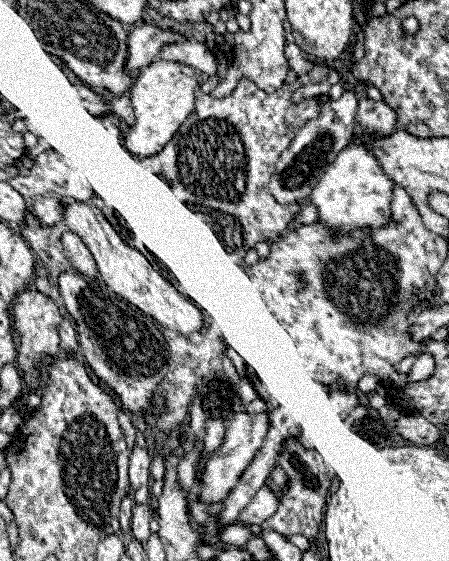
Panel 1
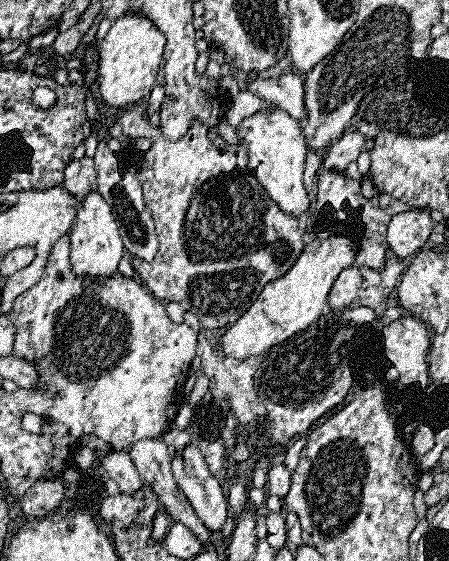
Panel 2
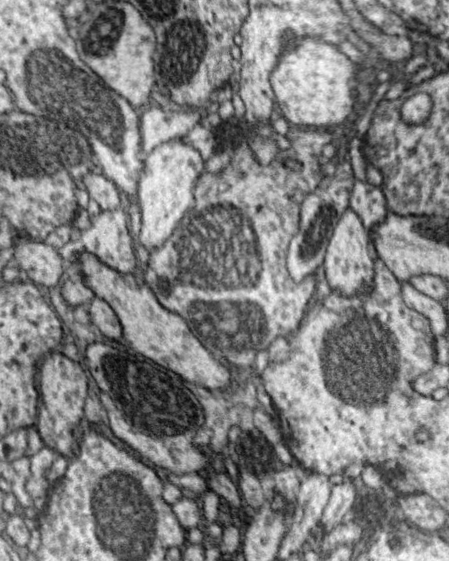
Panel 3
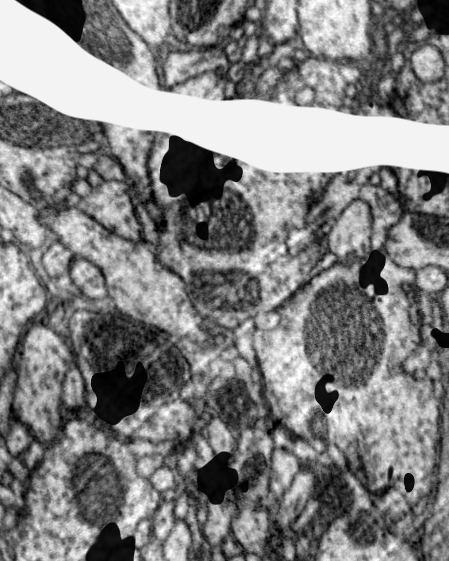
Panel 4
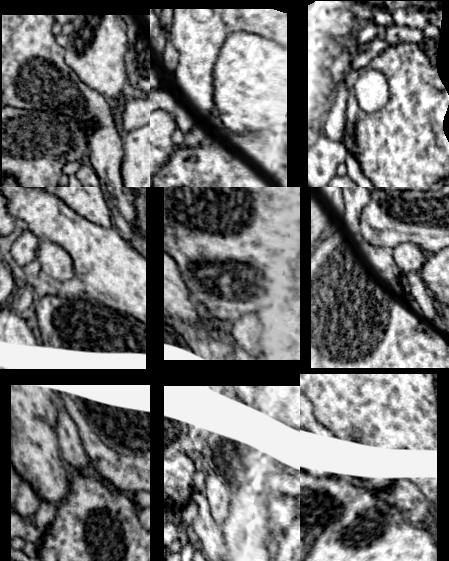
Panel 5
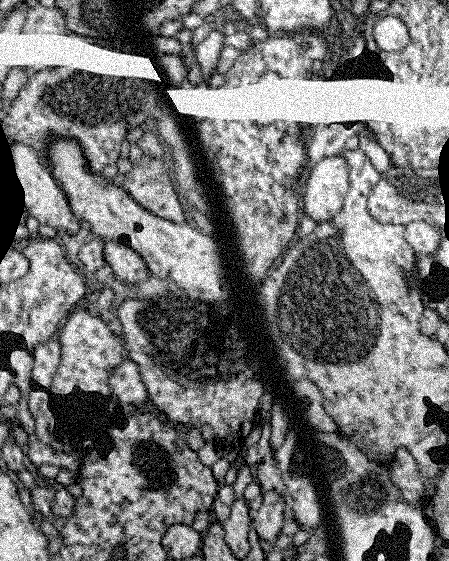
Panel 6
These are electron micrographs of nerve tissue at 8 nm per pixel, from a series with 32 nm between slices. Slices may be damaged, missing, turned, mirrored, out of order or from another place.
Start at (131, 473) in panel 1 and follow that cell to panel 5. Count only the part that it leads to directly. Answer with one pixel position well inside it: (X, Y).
(168, 533)

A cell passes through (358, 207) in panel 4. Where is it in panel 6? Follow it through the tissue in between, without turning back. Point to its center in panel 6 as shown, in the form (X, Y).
(327, 187)

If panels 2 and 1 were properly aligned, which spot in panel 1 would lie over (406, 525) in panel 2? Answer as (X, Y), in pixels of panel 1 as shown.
(17, 501)

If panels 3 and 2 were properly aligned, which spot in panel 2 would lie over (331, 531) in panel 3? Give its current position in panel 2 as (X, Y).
(135, 503)

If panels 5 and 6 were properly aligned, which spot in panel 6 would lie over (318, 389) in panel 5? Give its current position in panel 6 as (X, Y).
(327, 382)

